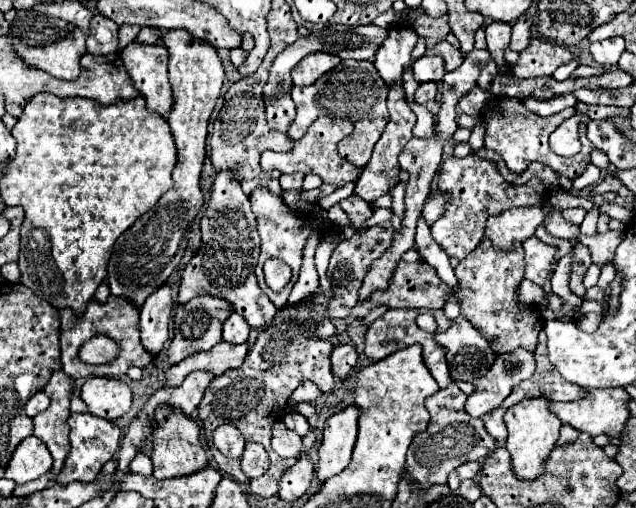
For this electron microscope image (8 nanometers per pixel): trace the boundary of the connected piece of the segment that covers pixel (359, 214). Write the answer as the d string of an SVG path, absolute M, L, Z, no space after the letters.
M351 193L347 199L341 199L339 207L351 217L351 227L359 227L373 213L369 209L369 203L365 199L359 199L355 193Z

